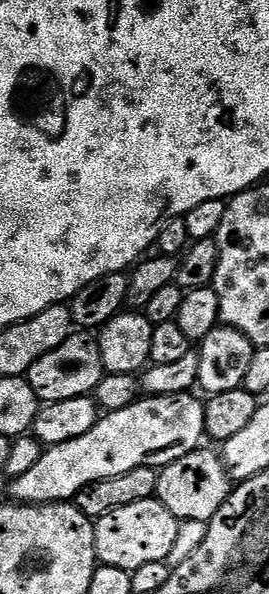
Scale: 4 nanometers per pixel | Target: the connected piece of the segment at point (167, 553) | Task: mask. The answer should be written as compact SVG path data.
M156 497L115 508L115 512L107 512L107 516L96 519L93 528L98 563L132 572L135 568L143 568L143 564L164 562L171 556L180 527L178 518Z

